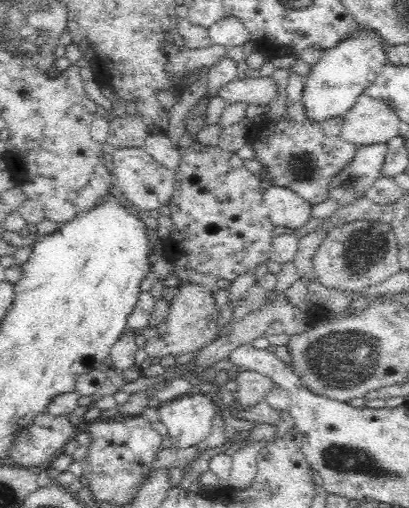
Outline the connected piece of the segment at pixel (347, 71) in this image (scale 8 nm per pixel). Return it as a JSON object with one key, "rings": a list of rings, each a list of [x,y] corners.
{"rings":[[[362,28],[353,31],[333,48],[324,50],[323,56],[304,77],[301,104],[311,121],[321,122],[336,116],[345,116],[356,103],[357,97],[377,78],[387,64],[385,41],[377,31]]]}

